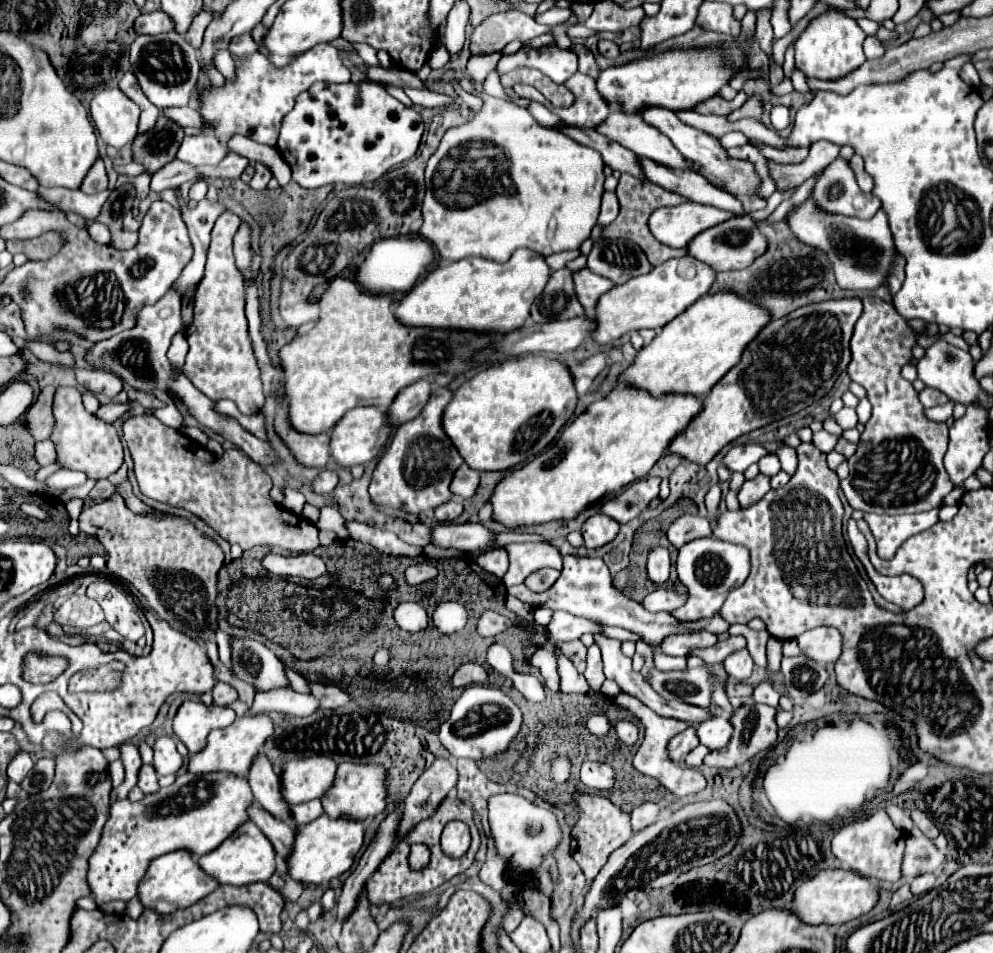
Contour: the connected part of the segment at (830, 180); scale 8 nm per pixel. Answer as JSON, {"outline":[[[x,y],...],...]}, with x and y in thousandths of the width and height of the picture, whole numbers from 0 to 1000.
{"outline":[[[849,166],[839,168],[831,176],[817,206],[829,220],[849,227],[877,229],[887,218],[887,212],[879,204],[865,199],[859,178]]]}

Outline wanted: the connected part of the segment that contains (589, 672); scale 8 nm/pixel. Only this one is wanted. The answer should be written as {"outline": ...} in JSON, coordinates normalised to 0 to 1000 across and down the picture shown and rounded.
{"outline":[[[595,678],[591,684],[591,701],[587,705],[587,709],[591,711],[595,722],[605,722],[609,709],[607,709],[607,695],[603,690],[603,678]]]}

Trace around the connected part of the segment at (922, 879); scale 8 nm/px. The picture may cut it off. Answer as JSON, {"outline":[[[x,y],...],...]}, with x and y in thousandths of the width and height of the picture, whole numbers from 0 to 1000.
{"outline":[[[927,917],[925,921],[919,921],[919,925],[917,925],[917,936],[919,936],[919,940],[930,940],[930,938],[934,938],[934,936],[942,930],[942,923],[944,923],[942,917]]]}

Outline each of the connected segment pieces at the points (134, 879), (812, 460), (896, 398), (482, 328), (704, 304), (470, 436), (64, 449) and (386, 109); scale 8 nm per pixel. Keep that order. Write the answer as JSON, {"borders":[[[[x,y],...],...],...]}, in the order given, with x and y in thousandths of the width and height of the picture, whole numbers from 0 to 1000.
{"borders":[[[[231,810],[215,812],[182,812],[178,818],[144,839],[120,839],[112,846],[110,860],[104,867],[102,881],[90,900],[88,925],[98,949],[112,944],[132,944],[136,930],[144,921],[150,905],[158,898],[186,892],[194,898],[217,892],[237,869],[249,863],[247,848],[255,842],[253,827],[247,816]]],[[[819,464],[807,466],[803,470],[805,478],[805,489],[797,504],[782,514],[772,516],[760,531],[746,533],[744,537],[730,537],[726,539],[719,553],[718,561],[726,567],[740,571],[746,571],[754,575],[756,579],[756,600],[748,615],[736,619],[724,644],[734,655],[752,655],[758,647],[766,648],[774,661],[776,667],[784,672],[795,672],[803,669],[815,659],[821,657],[841,657],[849,665],[849,686],[841,697],[843,705],[843,716],[855,724],[857,728],[883,735],[883,737],[893,737],[891,728],[885,728],[877,718],[875,709],[869,703],[865,695],[865,676],[869,665],[873,665],[879,657],[891,657],[897,655],[897,646],[893,640],[887,640],[881,636],[881,630],[877,627],[877,621],[867,604],[863,604],[863,594],[853,579],[853,573],[845,573],[845,560],[849,560],[849,539],[851,533],[845,525],[845,502],[841,493],[833,489],[833,476],[829,476],[825,470],[821,470]]],[[[873,311],[869,315],[869,329],[861,340],[857,355],[857,382],[853,384],[853,392],[859,401],[867,403],[873,409],[873,418],[879,426],[877,439],[871,445],[867,455],[863,474],[853,483],[855,499],[847,504],[847,514],[853,527],[867,537],[881,539],[919,539],[948,531],[948,525],[960,514],[960,506],[954,502],[954,493],[950,489],[950,478],[954,474],[954,445],[938,443],[930,434],[930,426],[923,418],[917,401],[907,397],[907,386],[917,378],[917,365],[921,363],[921,348],[913,342],[913,338],[903,329],[903,325],[889,317],[887,313]]],[[[531,260],[519,262],[519,267],[507,277],[488,271],[466,271],[462,275],[440,279],[436,285],[432,285],[398,321],[398,334],[402,334],[402,338],[408,342],[509,350],[531,338],[533,323],[547,306],[553,288],[555,283],[547,269]]],[[[724,306],[708,311],[704,317],[694,321],[688,329],[678,334],[656,361],[648,363],[637,382],[621,395],[621,405],[637,405],[652,409],[656,416],[666,418],[668,413],[696,413],[706,418],[712,413],[728,392],[738,386],[752,359],[776,336],[774,327],[744,313],[738,306]]],[[[533,371],[490,388],[482,388],[470,397],[460,407],[454,424],[448,428],[446,451],[476,493],[511,493],[523,485],[529,485],[533,478],[541,478],[577,437],[581,420],[579,401],[575,397],[575,388],[571,388],[571,382]]],[[[59,407],[53,420],[55,447],[49,462],[57,472],[57,487],[65,493],[86,495],[90,504],[104,504],[116,497],[124,487],[124,468],[118,451],[102,443],[96,434],[90,434],[82,424],[82,411],[78,407]]],[[[317,86],[311,94],[301,99],[293,120],[285,124],[279,155],[283,157],[285,168],[291,172],[295,189],[305,197],[321,197],[339,191],[358,195],[376,191],[384,183],[388,183],[394,174],[412,168],[422,155],[424,141],[426,141],[424,122],[416,113],[410,113],[402,105],[398,105],[384,88]]]]}

